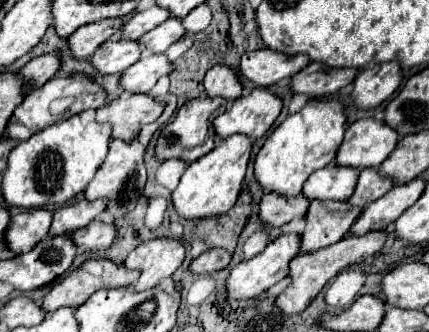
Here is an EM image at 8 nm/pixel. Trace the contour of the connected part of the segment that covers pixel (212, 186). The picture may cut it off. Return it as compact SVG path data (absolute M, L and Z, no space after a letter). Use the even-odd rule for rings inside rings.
M233 134L229 138L223 138L209 154L191 162L179 186L173 192L173 204L177 214L195 220L195 218L227 212L237 202L237 196L241 192L251 150L253 150L253 142L249 140L249 136Z

